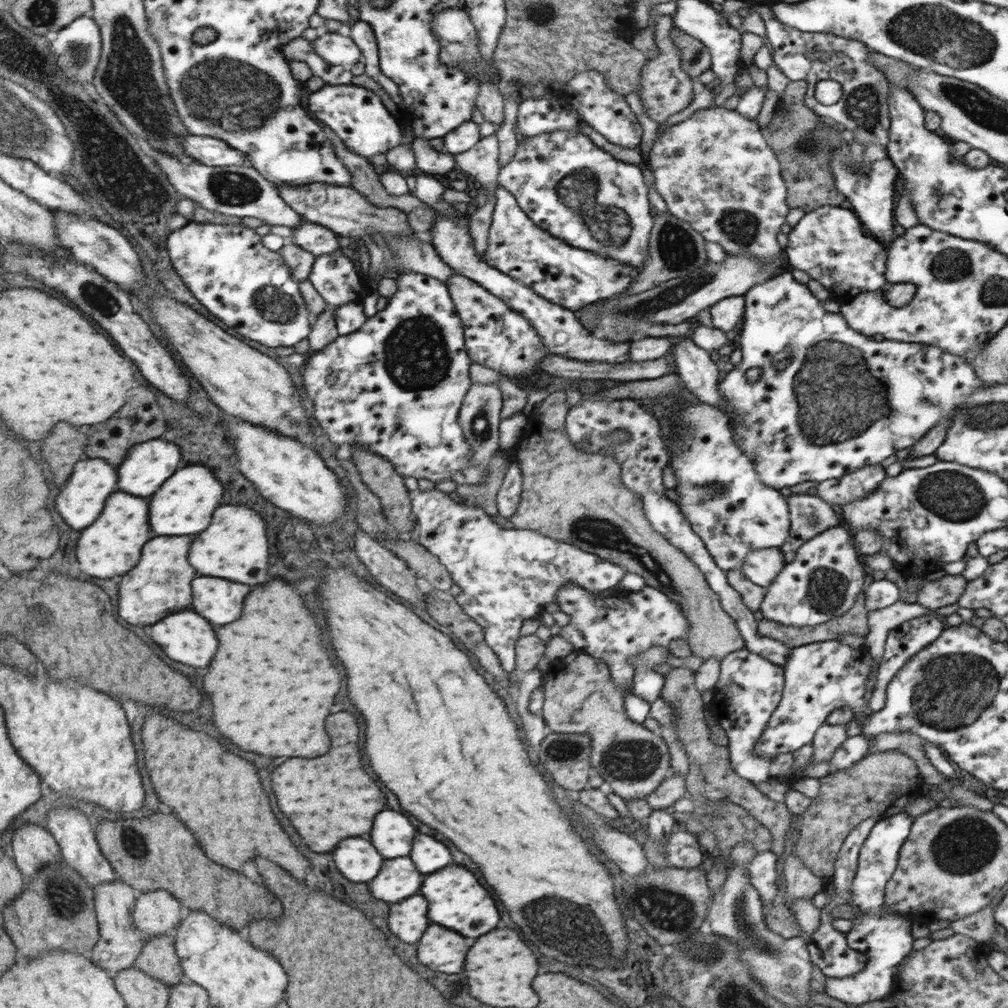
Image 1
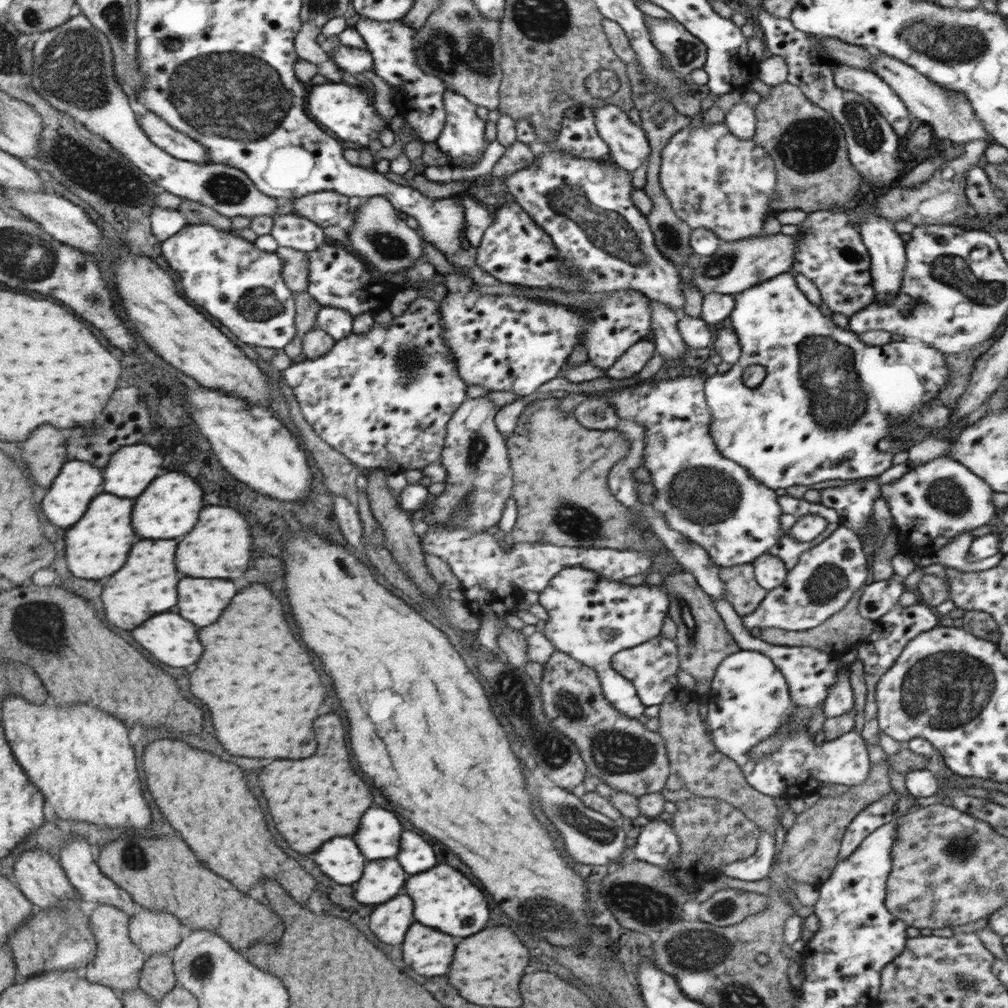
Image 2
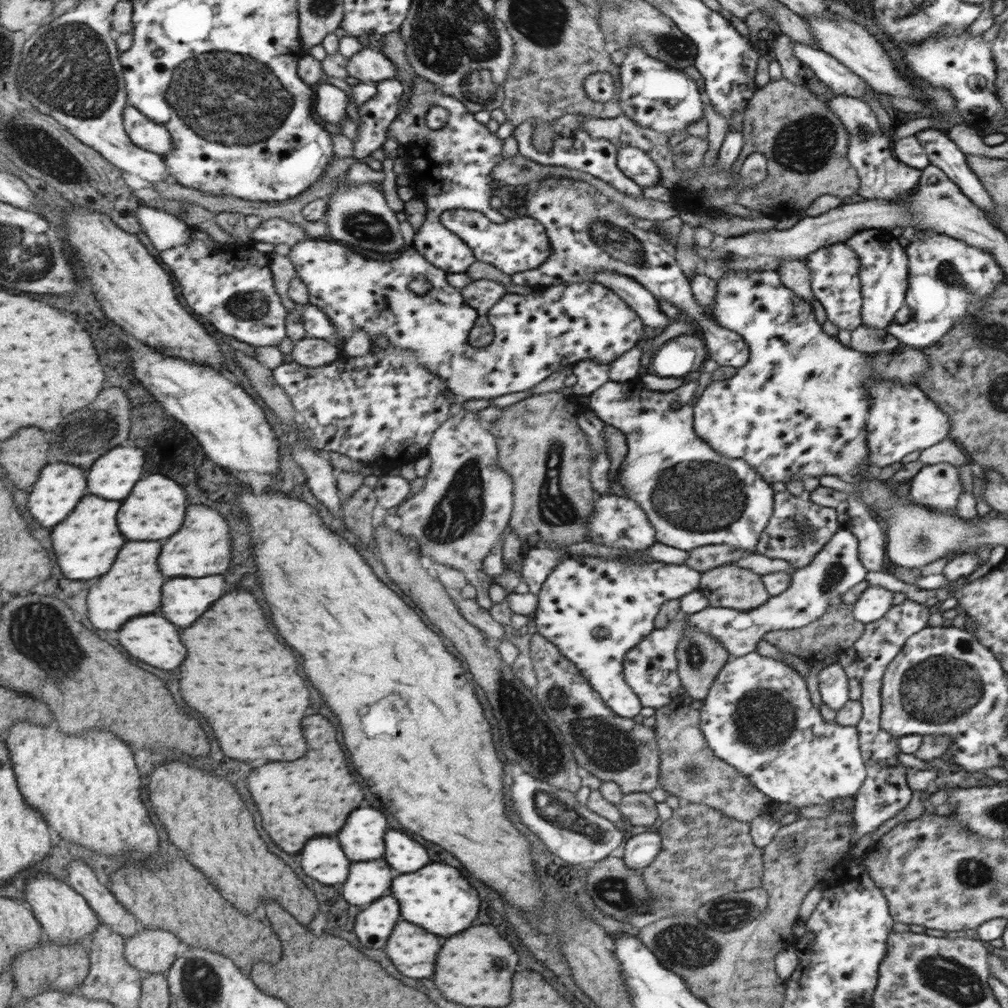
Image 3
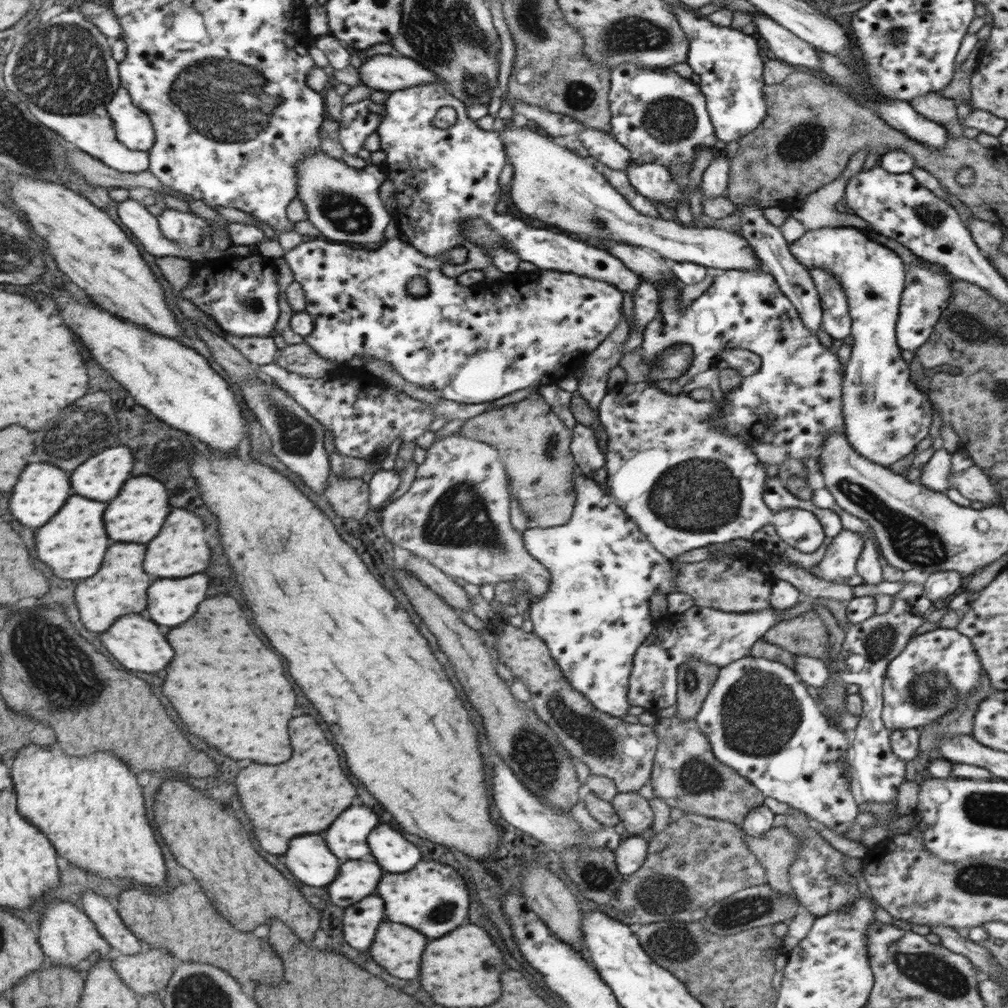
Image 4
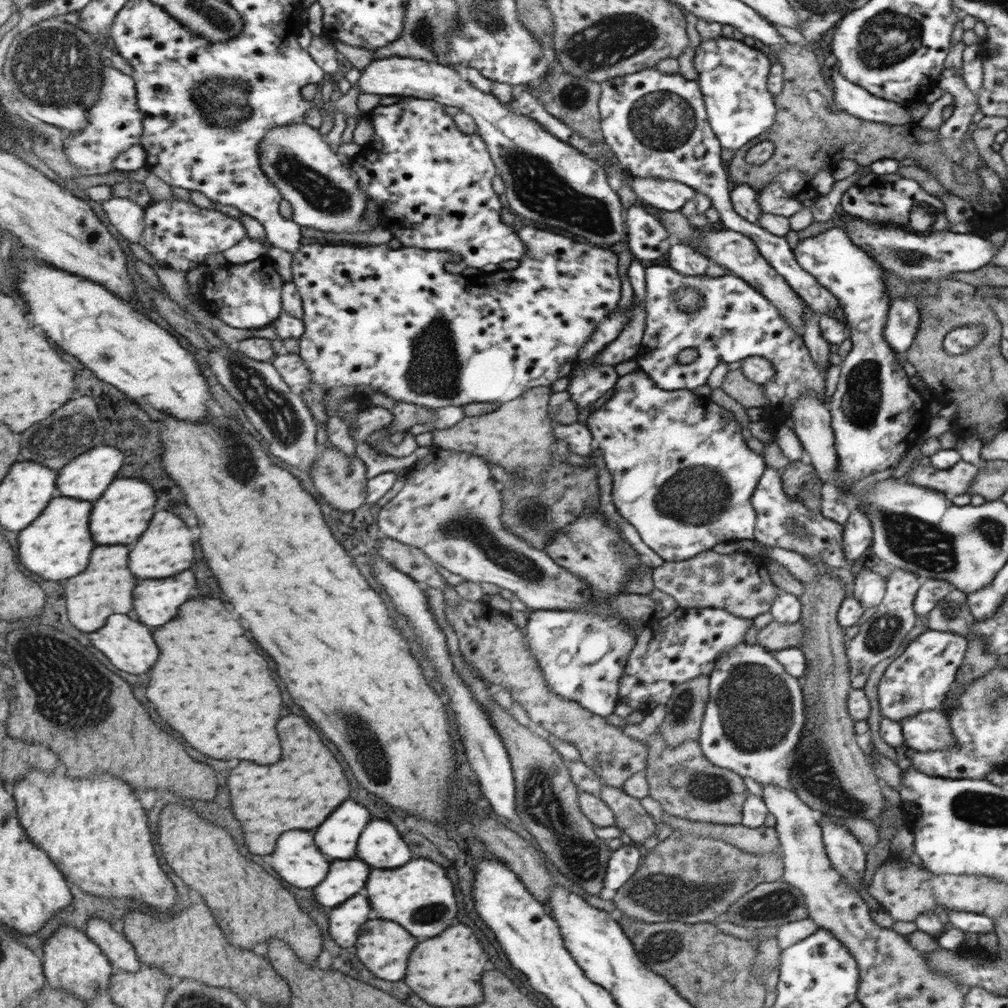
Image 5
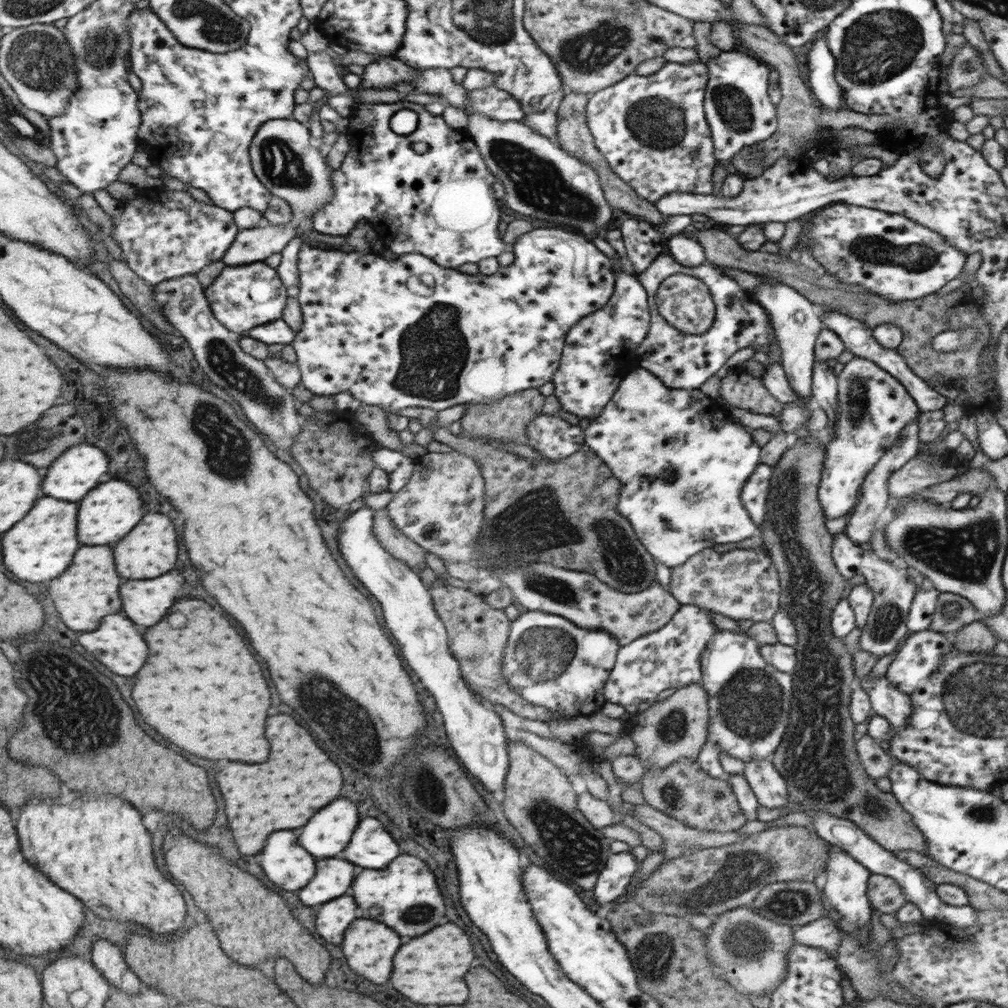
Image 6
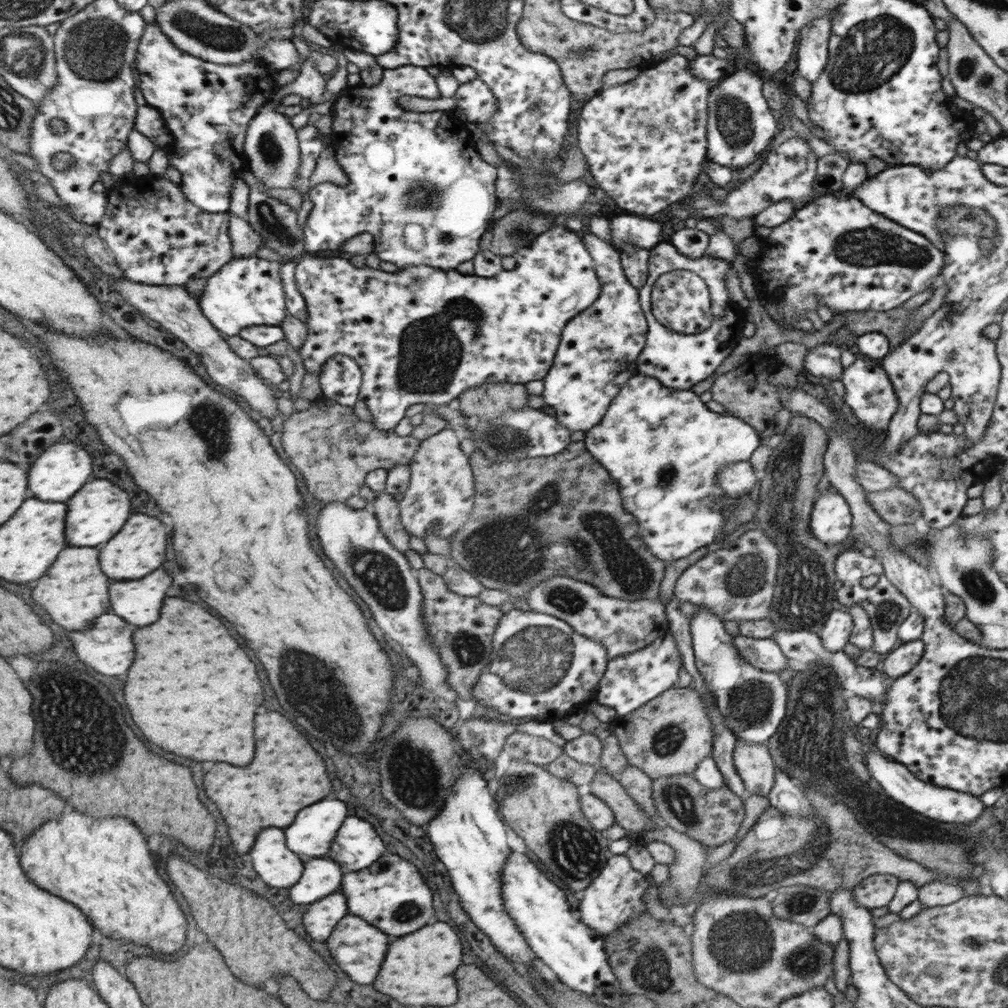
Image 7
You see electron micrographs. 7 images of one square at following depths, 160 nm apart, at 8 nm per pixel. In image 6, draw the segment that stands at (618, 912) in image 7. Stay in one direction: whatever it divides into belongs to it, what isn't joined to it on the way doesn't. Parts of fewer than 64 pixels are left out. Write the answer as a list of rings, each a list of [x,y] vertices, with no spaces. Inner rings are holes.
[[[629,851],[608,856],[607,864],[604,865],[592,888],[592,898],[600,905],[602,911],[620,901],[619,896],[625,894],[635,870],[637,862],[633,860]]]

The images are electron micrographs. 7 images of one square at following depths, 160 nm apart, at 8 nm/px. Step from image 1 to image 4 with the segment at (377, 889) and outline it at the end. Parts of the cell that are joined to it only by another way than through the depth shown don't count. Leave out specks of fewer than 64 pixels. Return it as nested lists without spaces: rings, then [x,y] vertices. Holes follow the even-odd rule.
[[[345,862],[339,878],[329,886],[329,894],[337,906],[347,909],[349,904],[375,892],[375,884],[383,870],[375,862]]]

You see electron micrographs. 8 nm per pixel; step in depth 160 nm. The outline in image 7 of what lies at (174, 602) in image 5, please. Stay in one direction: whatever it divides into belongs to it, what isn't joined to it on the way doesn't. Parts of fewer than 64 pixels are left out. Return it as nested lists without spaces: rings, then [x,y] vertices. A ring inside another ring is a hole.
[[[155,570],[149,578],[135,582],[115,582],[113,584],[113,612],[121,614],[127,622],[135,626],[149,626],[159,620],[167,588],[171,588],[173,578],[167,570]]]

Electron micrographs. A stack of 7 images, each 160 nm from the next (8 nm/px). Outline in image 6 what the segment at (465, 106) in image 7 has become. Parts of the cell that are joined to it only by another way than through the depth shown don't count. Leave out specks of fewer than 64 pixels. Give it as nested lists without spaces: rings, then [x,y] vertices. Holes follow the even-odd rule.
[[[494,84],[467,90],[467,93],[470,108],[477,115],[488,116],[499,122],[519,121],[524,117],[520,104],[510,94],[499,90]]]

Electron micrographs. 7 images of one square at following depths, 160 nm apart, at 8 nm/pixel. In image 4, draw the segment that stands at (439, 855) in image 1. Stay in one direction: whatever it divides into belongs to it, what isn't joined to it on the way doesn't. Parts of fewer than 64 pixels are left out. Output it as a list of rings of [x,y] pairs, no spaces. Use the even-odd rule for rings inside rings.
[[[385,824],[377,826],[377,834],[373,834],[369,842],[373,842],[373,858],[377,858],[387,872],[407,872],[421,858],[411,842]]]

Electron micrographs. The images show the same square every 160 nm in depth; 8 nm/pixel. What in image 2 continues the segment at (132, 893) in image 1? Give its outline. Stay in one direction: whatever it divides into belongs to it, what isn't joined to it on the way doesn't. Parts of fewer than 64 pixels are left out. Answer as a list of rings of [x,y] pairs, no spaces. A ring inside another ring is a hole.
[[[98,904],[90,914],[92,933],[98,944],[98,953],[96,958],[88,964],[84,972],[85,976],[92,982],[112,987],[119,993],[140,988],[140,976],[148,960],[140,946],[132,941],[130,920],[131,918],[124,910],[113,907],[111,904]]]

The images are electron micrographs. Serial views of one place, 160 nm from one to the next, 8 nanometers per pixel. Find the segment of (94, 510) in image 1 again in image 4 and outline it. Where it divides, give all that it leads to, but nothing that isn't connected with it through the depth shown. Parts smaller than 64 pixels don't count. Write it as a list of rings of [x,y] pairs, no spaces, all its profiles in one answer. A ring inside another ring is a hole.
[[[45,462],[29,464],[29,470],[21,474],[17,494],[13,494],[11,498],[11,512],[23,526],[41,528],[43,524],[49,522],[49,518],[53,518],[65,506],[67,498],[73,494],[75,492],[71,490],[71,472],[65,474],[61,468],[45,464]]]

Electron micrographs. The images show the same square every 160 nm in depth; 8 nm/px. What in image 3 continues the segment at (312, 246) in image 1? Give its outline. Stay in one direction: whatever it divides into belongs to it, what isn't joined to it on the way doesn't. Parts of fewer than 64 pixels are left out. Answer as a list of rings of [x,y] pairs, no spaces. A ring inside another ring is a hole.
[[[273,218],[267,221],[258,222],[251,230],[252,242],[269,242],[269,244],[290,244],[294,247],[300,242],[309,240],[303,228],[285,222],[282,218]]]

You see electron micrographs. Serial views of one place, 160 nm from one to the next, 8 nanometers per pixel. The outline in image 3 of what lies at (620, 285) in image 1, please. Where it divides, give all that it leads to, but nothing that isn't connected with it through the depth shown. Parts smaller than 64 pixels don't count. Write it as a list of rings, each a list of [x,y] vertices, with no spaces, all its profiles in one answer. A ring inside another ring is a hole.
[[[450,209],[440,215],[440,223],[468,245],[476,260],[491,264],[509,276],[536,269],[551,256],[548,235],[533,218],[523,216],[511,218],[508,222],[493,223],[479,212]]]

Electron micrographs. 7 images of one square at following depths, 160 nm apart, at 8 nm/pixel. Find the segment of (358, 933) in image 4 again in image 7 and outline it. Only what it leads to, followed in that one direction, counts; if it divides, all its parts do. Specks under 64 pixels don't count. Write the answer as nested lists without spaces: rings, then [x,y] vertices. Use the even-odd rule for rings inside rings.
[[[331,894],[329,898],[315,902],[313,906],[309,906],[309,910],[305,912],[305,932],[311,939],[317,939],[325,942],[333,928],[349,914],[347,908],[347,898],[343,894]]]

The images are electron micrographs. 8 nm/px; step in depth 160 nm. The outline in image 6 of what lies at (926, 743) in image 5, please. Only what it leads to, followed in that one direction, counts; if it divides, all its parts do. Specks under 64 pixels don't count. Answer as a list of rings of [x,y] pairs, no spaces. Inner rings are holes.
[[[864,676],[858,679],[855,686],[865,691],[874,714],[886,718],[896,731],[908,725],[913,709],[910,699],[903,692],[889,687],[884,676],[879,676],[879,678]]]

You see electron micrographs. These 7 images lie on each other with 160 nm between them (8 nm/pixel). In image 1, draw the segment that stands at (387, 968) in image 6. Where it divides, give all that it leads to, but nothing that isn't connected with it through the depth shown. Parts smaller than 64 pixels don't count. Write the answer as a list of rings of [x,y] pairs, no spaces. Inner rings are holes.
[[[429,926],[429,934],[417,942],[417,960],[429,970],[443,974],[457,974],[463,968],[467,948],[473,944],[471,938],[463,938],[443,926]]]

